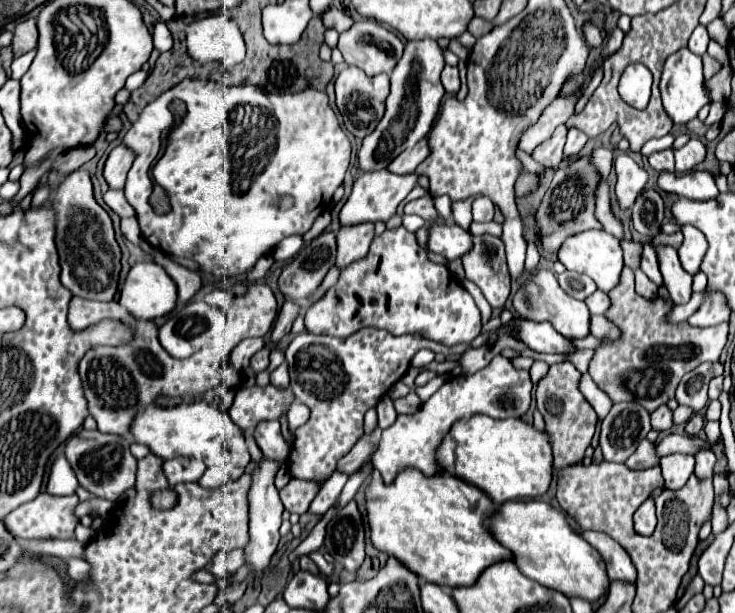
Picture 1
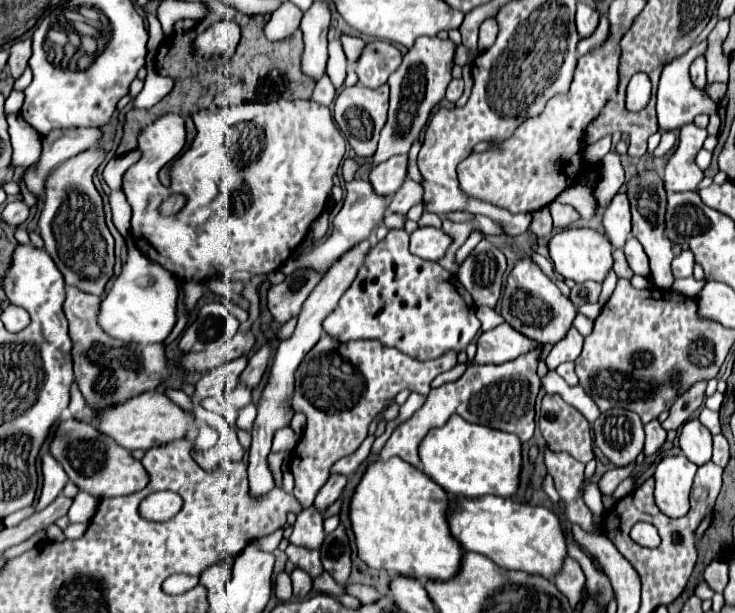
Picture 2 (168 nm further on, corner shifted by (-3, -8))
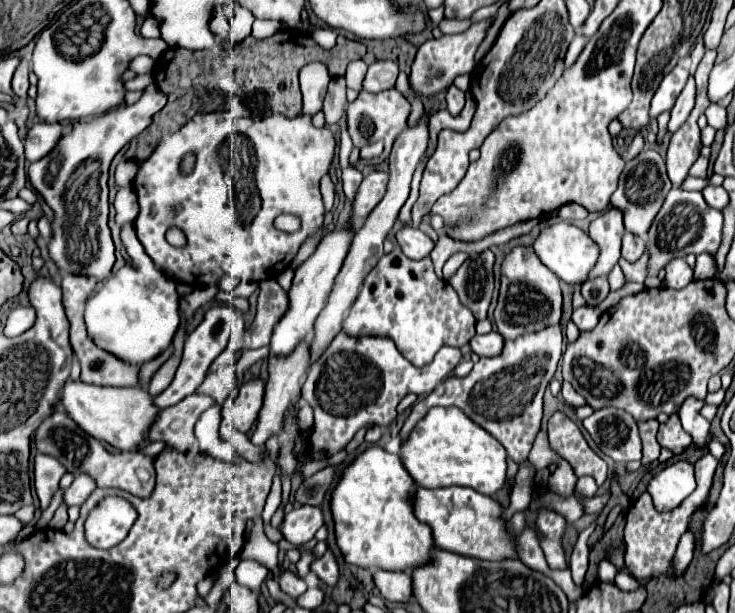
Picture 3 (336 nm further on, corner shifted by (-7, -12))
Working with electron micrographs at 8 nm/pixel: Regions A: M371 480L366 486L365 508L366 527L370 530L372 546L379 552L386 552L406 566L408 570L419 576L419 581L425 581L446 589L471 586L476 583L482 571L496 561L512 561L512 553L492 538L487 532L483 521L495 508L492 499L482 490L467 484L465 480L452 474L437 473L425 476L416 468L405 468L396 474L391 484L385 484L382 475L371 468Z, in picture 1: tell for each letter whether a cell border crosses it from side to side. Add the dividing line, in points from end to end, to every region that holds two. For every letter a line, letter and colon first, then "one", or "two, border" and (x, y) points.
A: one

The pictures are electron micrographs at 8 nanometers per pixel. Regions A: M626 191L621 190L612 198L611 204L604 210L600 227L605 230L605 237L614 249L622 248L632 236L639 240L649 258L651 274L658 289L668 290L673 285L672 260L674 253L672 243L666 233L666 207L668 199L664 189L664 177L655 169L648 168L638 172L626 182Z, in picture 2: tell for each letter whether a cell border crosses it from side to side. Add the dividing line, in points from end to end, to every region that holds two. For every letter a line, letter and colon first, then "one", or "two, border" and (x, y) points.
A: two, border (626, 191), (630, 203), (631, 230), (629, 233), (631, 235)

